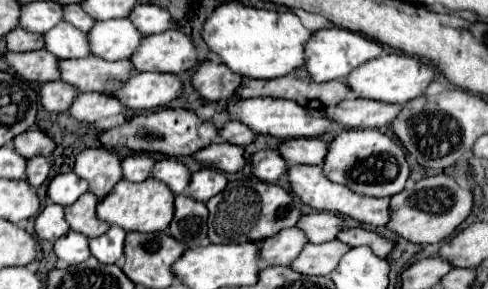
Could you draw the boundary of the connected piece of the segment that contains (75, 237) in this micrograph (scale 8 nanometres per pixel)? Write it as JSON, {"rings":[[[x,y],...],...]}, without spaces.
{"rings":[[[68,231],[64,237],[60,237],[54,243],[54,253],[58,259],[64,259],[68,265],[78,265],[90,259],[90,249],[88,249],[88,237],[76,231]]]}

